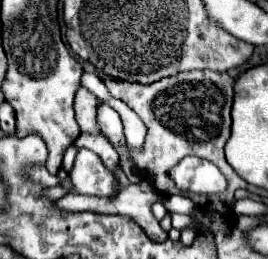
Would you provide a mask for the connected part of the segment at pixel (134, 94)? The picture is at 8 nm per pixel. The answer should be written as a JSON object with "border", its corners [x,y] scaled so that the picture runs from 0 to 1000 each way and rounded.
{"border":[[[716,270],[716,278],[672,278],[672,286],[657,286],[657,293],[627,293],[627,301],[604,301],[604,309],[590,309],[590,317],[575,317],[575,324],[552,324],[552,332],[537,332],[537,324],[485,324],[485,317],[440,317],[440,309],[418,309],[418,301],[388,301],[388,317],[396,317],[396,332],[403,332],[403,347],[410,347],[410,363],[425,371],[425,378],[448,378],[455,394],[470,394],[478,402],[478,417],[485,425],[500,425],[515,448],[522,448],[522,463],[545,479],[545,541],[537,541],[537,564],[522,571],[522,579],[485,579],[478,564],[470,564],[470,579],[478,579],[478,595],[485,595],[485,610],[500,618],[500,633],[507,633],[507,649],[515,649],[515,664],[590,734],[590,749],[604,749],[604,757],[634,757],[634,749],[679,749],[679,741],[664,741],[657,734],[657,718],[649,718],[649,703],[627,687],[627,656],[664,625],[664,618],[679,618],[687,602],[746,602],[746,610],[769,610],[769,618],[784,618],[791,633],[806,633],[813,649],[821,649],[821,664],[851,687],[851,734],[836,741],[836,749],[813,749],[813,757],[724,757],[724,749],[701,749],[701,764],[716,764],[746,803],[761,803],[761,795],[776,795],[776,788],[799,788],[799,780],[813,780],[813,803],[799,803],[799,819],[813,819],[813,826],[828,826],[836,842],[858,842],[866,849],[866,795],[873,795],[873,780],[881,780],[881,764],[873,764],[873,734],[881,726],[896,726],[888,718],[888,695],[896,695],[896,680],[866,656],[866,641],[843,625],[843,610],[836,610],[836,556],[851,548],[851,533],[858,533],[858,479],[866,479],[866,463],[858,463],[858,417],[866,417],[866,371],[873,371],[873,301],[858,301],[843,278],[791,278],[791,270]]]}

